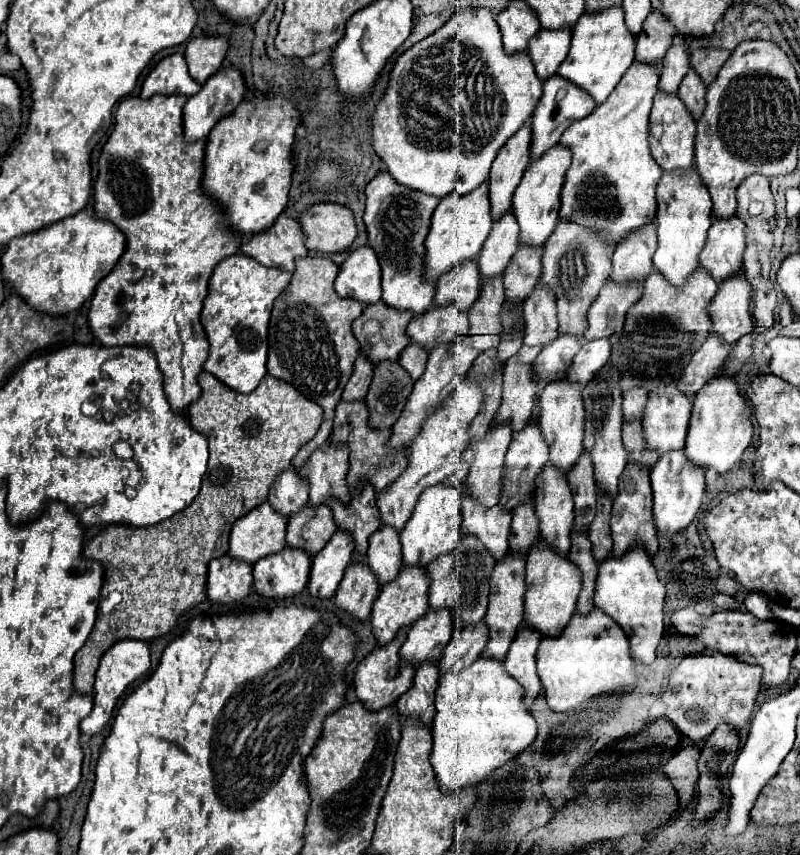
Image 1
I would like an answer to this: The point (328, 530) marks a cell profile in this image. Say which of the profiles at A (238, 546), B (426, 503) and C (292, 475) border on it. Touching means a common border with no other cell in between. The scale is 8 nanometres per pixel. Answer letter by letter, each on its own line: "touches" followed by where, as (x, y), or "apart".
A: touches (286, 531)
B: apart
C: touches (298, 510)

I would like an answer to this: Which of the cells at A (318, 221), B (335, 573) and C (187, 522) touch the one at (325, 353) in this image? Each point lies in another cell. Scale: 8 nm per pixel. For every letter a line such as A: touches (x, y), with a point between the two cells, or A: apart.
A: touches (319, 253)
B: apart
C: touches (307, 398)

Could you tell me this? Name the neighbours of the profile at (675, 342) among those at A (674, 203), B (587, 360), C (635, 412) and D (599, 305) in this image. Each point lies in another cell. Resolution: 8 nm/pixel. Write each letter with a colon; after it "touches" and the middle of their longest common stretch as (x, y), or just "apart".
A: touches (669, 281)
B: touches (610, 348)
C: touches (637, 386)
D: touches (628, 310)

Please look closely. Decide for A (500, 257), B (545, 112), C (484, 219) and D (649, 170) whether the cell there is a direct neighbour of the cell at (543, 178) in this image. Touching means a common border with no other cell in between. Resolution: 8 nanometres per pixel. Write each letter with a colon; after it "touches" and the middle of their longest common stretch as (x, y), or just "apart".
A: touches (517, 224)
B: touches (545, 151)
C: apart
D: touches (565, 175)

